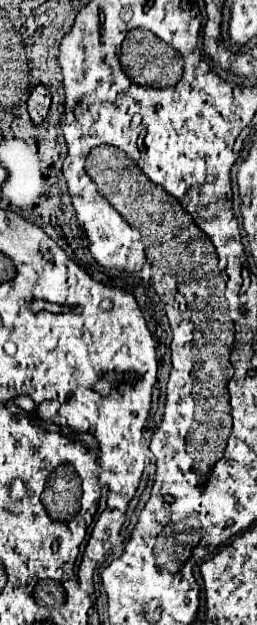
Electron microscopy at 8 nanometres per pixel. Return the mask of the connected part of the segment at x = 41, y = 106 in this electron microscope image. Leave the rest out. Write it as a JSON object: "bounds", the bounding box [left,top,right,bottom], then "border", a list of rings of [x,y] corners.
{"bounds":[28,85,50,125],"border":[[[36,85],[28,97],[28,113],[36,125],[44,121],[50,107],[50,93],[44,85]]]}

